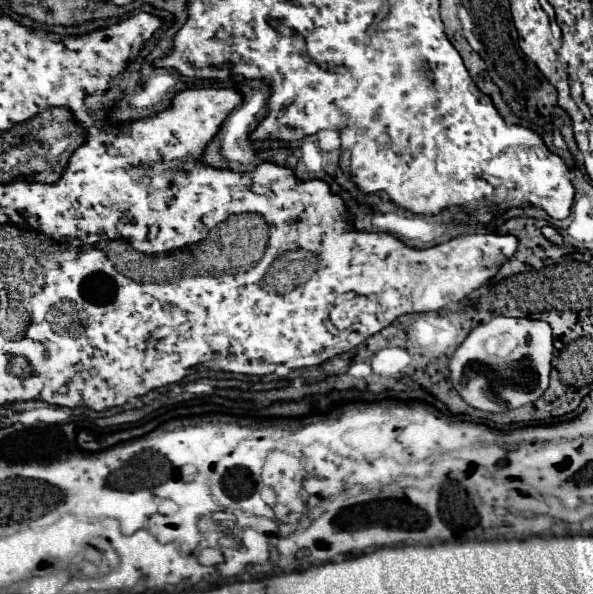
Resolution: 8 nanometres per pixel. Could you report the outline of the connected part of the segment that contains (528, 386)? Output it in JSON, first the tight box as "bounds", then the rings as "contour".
{"bounds":[449,316,553,412],"contour":[[[495,316],[491,322],[481,324],[469,332],[469,336],[463,340],[463,344],[455,350],[449,370],[453,388],[461,394],[461,398],[485,412],[505,412],[511,408],[519,408],[523,404],[535,402],[545,388],[549,386],[549,362],[553,352],[553,334],[549,328],[549,322],[543,320],[527,320],[527,318],[505,318]]]}

